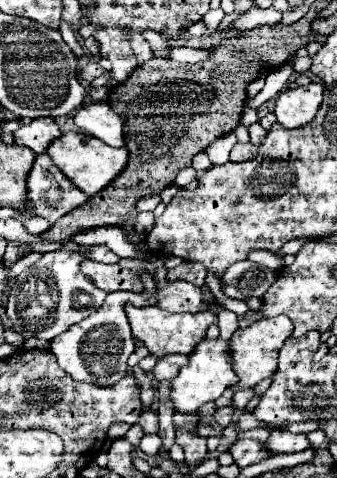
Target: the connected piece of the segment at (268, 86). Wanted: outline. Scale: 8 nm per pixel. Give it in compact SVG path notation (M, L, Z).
M285 63L285 65L277 67L275 71L271 71L271 73L269 73L269 77L265 79L265 81L267 81L267 83L265 83L265 87L257 93L257 97L255 97L253 101L249 101L249 105L251 105L251 107L255 107L255 109L259 109L263 103L267 103L269 99L273 99L279 91L283 91L283 89L285 89L287 79L289 79L289 75L291 75L291 73L293 73L291 63Z

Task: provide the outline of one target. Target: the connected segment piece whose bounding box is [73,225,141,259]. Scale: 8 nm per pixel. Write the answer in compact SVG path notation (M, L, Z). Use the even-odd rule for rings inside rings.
M105 225L105 227L81 231L77 237L73 237L73 241L77 241L79 245L95 245L95 243L107 245L119 257L133 257L133 259L141 257L141 249L131 245L125 239L125 233L121 231L121 227L117 227L117 225Z

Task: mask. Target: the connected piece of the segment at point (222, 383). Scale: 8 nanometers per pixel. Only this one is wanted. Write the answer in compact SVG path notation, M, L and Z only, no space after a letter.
M217 339L205 341L203 347L197 347L191 357L189 357L189 365L181 367L179 375L171 379L171 401L175 407L175 413L183 413L183 415L195 415L197 409L207 403L207 401L215 401L217 397L223 395L223 391L237 383L237 375L233 373L233 369L229 367L229 355L227 355L227 343L217 343Z

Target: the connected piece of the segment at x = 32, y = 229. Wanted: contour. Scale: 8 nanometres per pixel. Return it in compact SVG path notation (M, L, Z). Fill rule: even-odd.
M33 217L29 221L25 221L25 229L31 233L31 235L39 235L43 231L47 231L51 227L49 221L45 221L43 217Z

